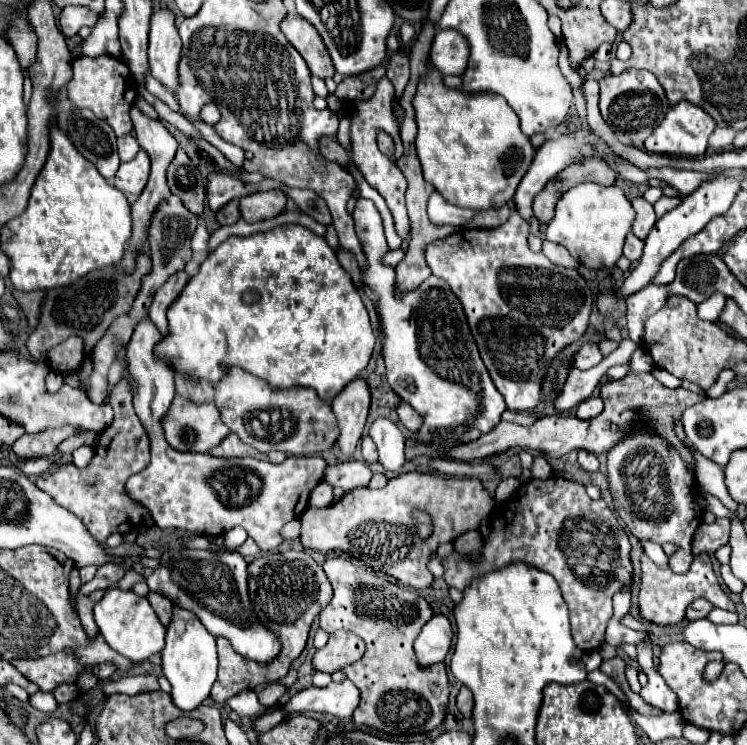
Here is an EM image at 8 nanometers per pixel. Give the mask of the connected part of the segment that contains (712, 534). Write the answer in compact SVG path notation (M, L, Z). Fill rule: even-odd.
M717 518L713 524L701 524L693 538L693 552L695 554L717 552L721 546L729 542L729 530L731 522L727 518Z

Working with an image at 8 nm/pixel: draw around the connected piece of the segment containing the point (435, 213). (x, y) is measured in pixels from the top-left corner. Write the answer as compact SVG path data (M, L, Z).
M437 190L429 198L429 218L433 224L453 224L457 228L463 228L473 220L475 214L475 210L463 210L449 204Z

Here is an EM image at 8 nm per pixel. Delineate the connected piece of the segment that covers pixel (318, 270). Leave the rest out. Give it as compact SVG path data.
M283 224L269 232L231 236L213 250L201 270L189 280L181 296L171 304L169 336L157 344L157 356L169 358L179 374L205 380L205 374L219 372L219 366L239 366L249 374L265 378L271 388L307 386L315 388L321 400L333 400L369 364L375 334L365 304L341 268L337 252L325 238L299 224Z

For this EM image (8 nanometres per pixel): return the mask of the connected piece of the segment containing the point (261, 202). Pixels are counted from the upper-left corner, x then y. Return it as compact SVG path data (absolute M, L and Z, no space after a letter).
M259 190L241 198L241 216L245 222L261 222L285 210L287 196L283 190Z

